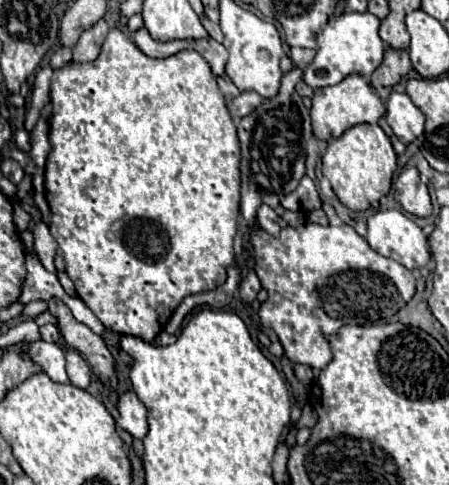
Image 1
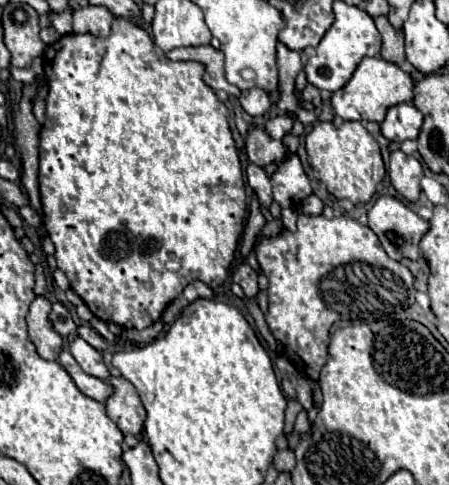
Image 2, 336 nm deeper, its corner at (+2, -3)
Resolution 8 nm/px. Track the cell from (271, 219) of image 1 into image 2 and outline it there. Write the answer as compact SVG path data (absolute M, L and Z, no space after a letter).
M250 164L246 168L246 176L248 176L248 184L258 194L260 204L264 204L268 208L270 202L272 202L272 184L270 184L268 174L262 168L256 168L256 164Z

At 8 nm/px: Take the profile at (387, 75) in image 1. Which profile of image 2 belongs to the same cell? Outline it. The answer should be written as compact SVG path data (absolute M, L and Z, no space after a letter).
M378 16L376 18L376 28L382 36L382 50L380 56L388 62L394 62L398 66L402 66L406 62L406 54L404 54L404 34L402 30L394 28L386 16Z

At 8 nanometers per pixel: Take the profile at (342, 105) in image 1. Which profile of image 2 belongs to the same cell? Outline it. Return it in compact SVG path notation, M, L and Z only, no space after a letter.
M362 58L350 82L344 88L334 92L332 106L336 116L340 116L342 120L382 122L390 106L400 102L412 102L412 98L414 98L414 80L408 72L404 72L400 66L386 62L382 58Z

